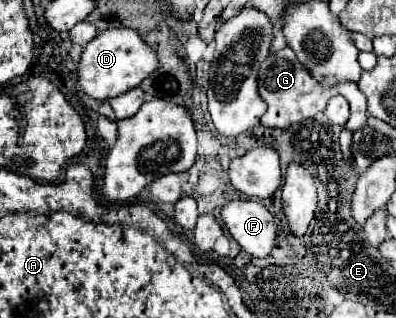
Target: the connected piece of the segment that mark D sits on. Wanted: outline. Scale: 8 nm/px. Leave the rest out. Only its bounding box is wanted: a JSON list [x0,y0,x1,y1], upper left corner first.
[78,29,158,101]

